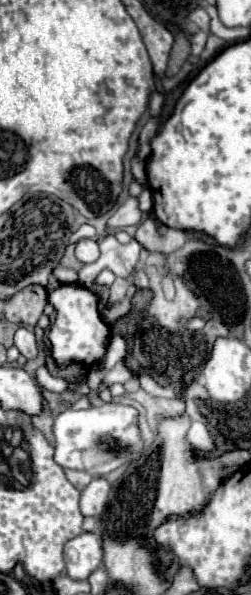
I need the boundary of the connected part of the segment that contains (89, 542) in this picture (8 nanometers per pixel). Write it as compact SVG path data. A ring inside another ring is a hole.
M81 533L65 543L65 567L71 579L87 579L101 565L101 535Z

